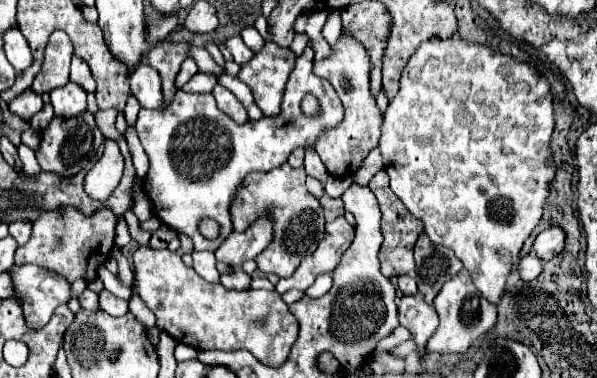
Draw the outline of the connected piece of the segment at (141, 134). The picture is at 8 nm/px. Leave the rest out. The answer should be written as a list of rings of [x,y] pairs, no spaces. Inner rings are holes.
[[[310,44],[306,46],[303,54],[296,59],[296,66],[288,78],[284,100],[282,100],[282,112],[276,118],[262,118],[258,122],[248,120],[246,124],[236,124],[230,120],[224,112],[218,110],[216,100],[212,94],[188,94],[178,90],[172,104],[166,110],[140,110],[138,120],[136,120],[136,132],[138,138],[150,158],[150,170],[144,178],[144,192],[150,198],[154,206],[154,214],[172,230],[178,234],[188,234],[194,242],[194,250],[210,250],[214,252],[222,240],[232,232],[232,222],[230,222],[230,212],[228,206],[234,198],[234,192],[242,178],[248,172],[268,172],[288,160],[288,154],[296,146],[314,146],[316,136],[328,128],[340,124],[344,118],[344,108],[336,94],[333,86],[323,78],[318,78],[312,74],[314,65],[314,51]],[[306,94],[312,94],[320,100],[320,112],[316,116],[306,116],[300,108],[300,102]],[[202,218],[214,218],[220,224],[220,236],[216,240],[206,240],[198,232],[198,222]]]

